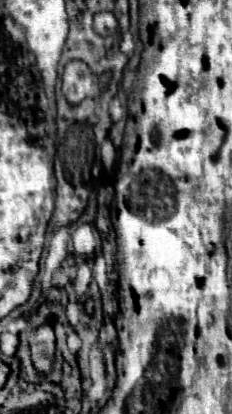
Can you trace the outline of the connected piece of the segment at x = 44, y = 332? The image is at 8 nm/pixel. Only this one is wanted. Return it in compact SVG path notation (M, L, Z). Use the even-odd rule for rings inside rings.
M38 326L30 334L30 348L32 348L32 360L36 364L36 370L46 376L52 368L54 330L50 326Z

